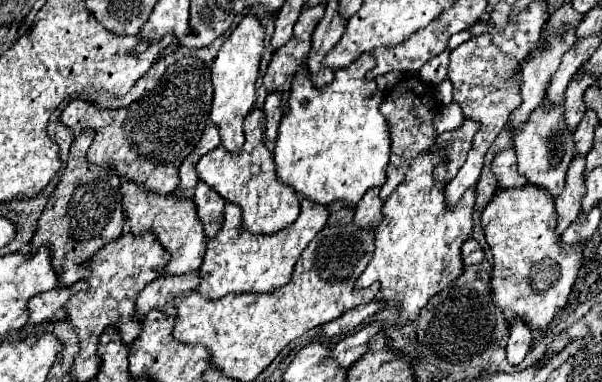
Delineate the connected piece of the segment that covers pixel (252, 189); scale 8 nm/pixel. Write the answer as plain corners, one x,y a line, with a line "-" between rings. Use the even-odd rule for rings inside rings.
254,109
244,121
246,143
240,151
226,151
224,147
216,147
196,163
198,177
204,183
218,191
226,201
240,205
242,227
248,229
250,233
274,233
286,229
298,219
300,213
298,195
290,185
278,181
276,177
274,153
266,147
264,125
266,125
264,109

